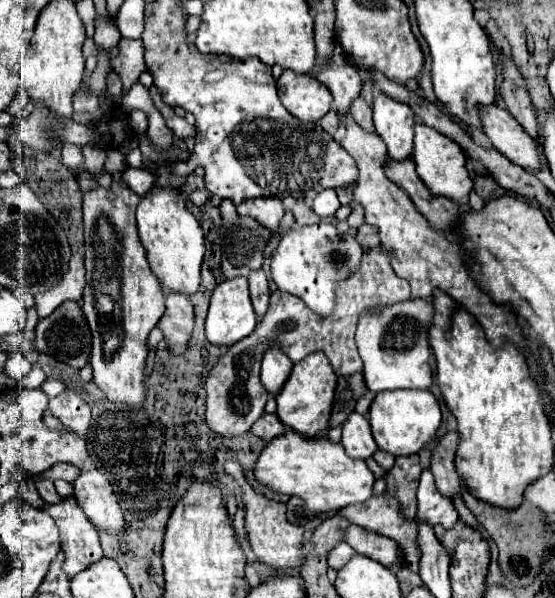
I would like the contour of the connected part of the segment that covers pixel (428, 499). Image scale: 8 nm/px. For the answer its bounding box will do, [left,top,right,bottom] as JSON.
[417,469,459,529]

